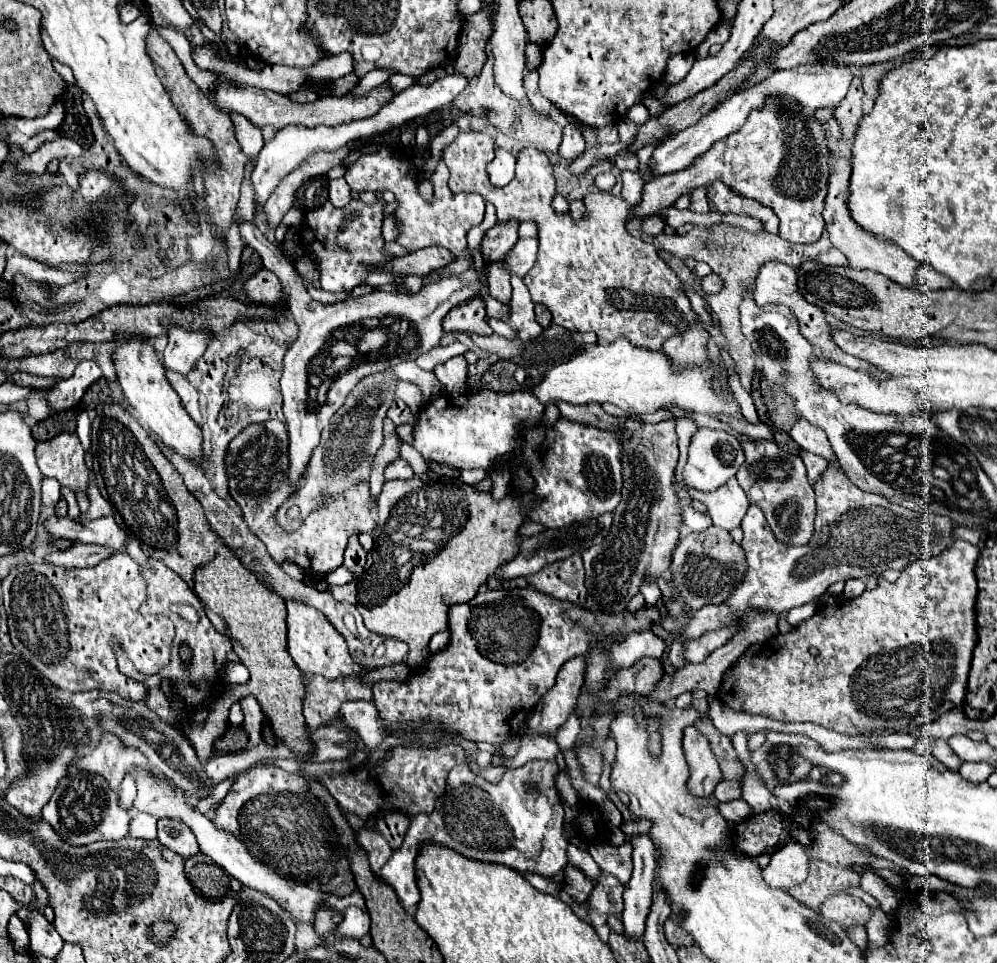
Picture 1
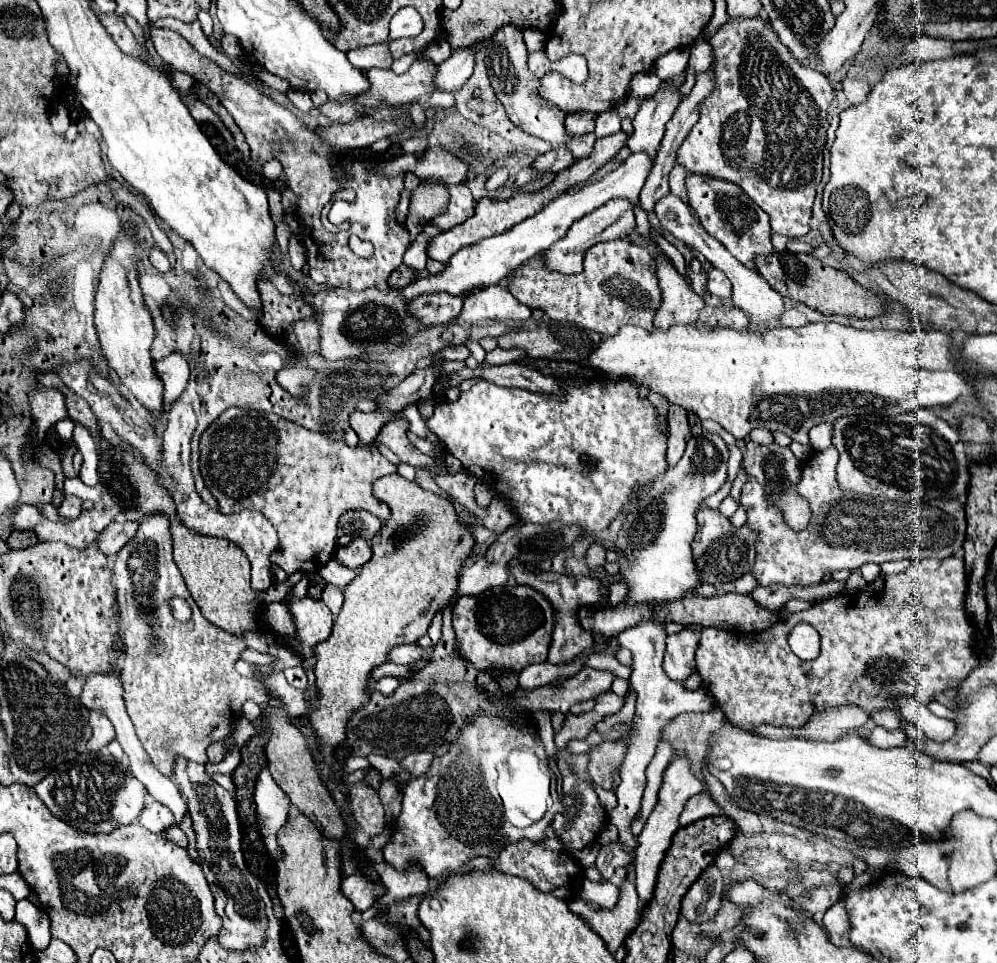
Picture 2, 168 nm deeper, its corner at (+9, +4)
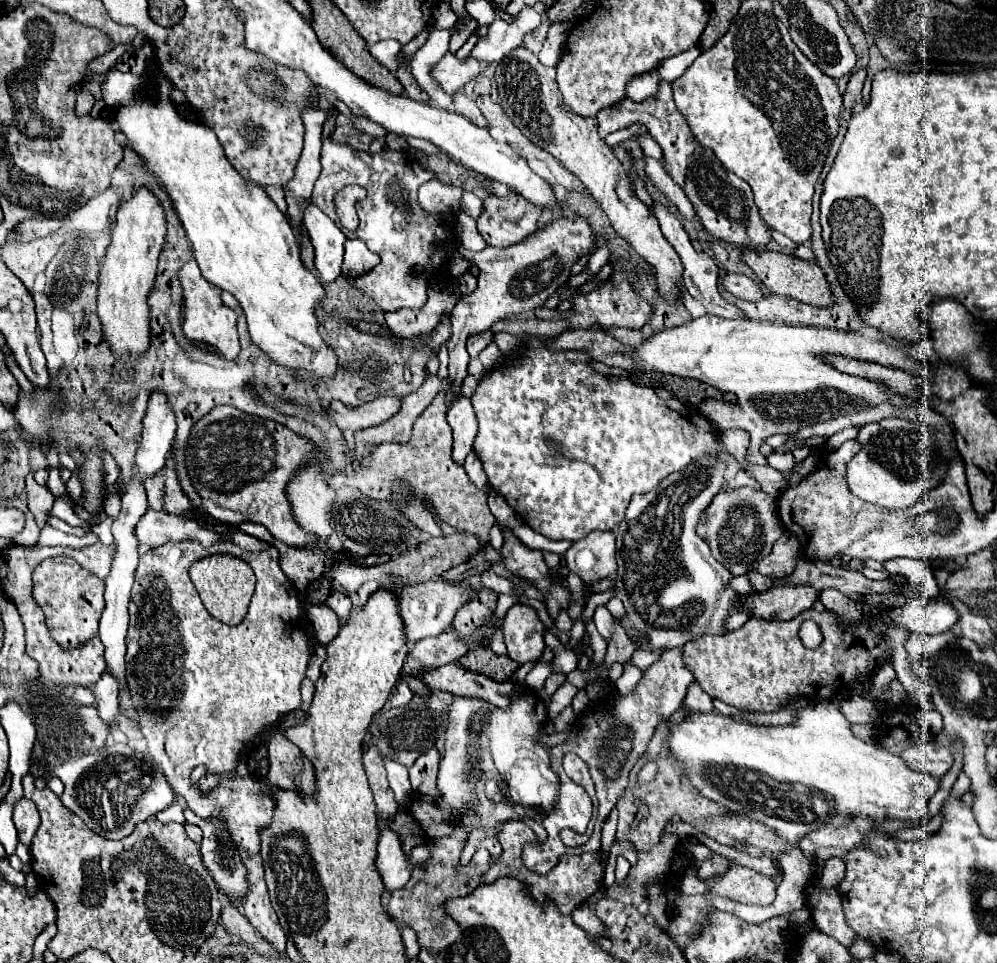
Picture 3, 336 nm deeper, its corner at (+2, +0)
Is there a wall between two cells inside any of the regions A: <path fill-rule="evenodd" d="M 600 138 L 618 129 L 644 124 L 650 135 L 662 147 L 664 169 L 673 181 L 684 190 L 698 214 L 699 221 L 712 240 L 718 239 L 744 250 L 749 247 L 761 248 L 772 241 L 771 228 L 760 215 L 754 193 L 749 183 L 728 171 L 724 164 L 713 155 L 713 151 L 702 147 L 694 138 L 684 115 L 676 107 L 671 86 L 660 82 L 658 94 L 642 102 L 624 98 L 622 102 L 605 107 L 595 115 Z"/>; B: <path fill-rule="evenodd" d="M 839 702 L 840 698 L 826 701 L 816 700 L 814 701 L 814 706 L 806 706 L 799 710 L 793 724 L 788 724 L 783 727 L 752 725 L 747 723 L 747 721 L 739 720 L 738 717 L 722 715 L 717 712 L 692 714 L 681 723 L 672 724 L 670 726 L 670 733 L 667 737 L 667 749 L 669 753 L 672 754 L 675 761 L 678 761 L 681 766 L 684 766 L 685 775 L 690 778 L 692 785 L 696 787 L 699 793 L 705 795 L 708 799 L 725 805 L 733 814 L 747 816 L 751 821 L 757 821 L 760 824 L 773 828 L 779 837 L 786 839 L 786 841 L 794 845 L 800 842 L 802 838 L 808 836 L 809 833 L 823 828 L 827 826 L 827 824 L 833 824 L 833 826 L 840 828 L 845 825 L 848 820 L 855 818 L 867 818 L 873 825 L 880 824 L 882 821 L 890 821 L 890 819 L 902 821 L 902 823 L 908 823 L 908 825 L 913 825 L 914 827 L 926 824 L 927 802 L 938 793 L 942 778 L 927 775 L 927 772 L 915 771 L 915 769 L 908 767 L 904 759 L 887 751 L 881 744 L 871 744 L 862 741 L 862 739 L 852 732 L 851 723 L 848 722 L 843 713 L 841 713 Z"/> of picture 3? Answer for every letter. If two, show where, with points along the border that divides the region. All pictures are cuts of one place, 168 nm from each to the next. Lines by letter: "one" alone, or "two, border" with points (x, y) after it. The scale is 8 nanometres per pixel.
A: one
B: one

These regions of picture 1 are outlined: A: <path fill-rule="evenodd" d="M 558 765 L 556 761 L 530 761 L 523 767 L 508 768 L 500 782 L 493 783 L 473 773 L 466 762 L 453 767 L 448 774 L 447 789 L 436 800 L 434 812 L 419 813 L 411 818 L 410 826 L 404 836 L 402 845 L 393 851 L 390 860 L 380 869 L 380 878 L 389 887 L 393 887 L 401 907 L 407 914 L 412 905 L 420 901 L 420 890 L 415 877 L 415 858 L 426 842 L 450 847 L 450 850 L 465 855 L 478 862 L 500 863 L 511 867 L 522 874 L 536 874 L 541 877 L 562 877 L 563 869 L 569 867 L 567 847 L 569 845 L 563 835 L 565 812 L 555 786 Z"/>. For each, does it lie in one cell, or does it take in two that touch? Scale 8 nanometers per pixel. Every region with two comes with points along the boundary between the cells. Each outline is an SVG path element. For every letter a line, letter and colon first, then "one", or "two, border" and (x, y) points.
A: one

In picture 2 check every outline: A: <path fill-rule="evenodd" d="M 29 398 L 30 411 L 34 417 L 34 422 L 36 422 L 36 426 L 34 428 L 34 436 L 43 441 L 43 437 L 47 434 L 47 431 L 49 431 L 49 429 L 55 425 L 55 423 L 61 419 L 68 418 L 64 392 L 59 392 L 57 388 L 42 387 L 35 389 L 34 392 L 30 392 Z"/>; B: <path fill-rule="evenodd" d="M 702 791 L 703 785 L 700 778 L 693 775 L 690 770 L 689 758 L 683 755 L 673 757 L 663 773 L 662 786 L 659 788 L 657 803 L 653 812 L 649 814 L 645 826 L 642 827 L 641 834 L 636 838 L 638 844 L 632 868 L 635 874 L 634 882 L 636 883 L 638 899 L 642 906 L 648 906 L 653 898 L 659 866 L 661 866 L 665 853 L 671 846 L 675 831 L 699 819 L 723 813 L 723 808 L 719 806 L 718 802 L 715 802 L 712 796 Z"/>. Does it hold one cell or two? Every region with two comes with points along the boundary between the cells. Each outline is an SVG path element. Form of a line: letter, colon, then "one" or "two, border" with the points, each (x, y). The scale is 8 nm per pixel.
A: one
B: two, border (701, 792), (697, 792), (684, 803), (682, 811), (678, 816), (678, 824), (680, 826)

